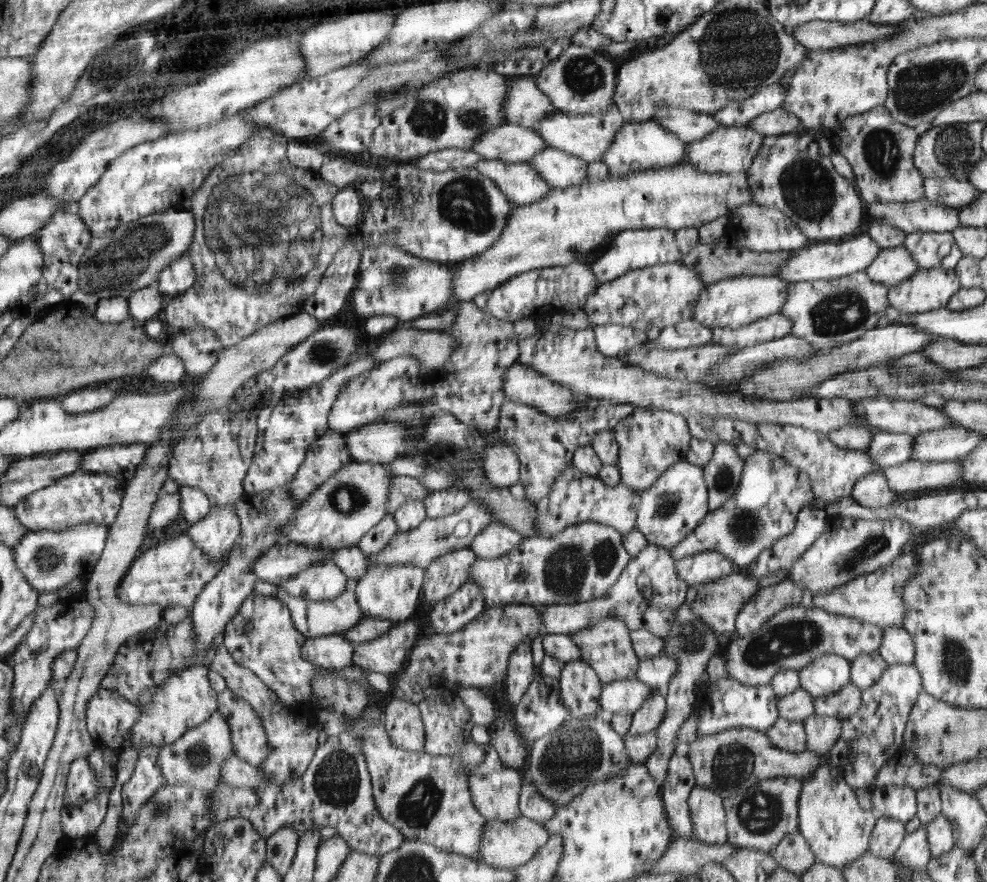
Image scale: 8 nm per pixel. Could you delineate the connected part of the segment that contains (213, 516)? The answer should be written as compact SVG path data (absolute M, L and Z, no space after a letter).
M236 503L232 505L214 505L198 523L191 525L188 534L195 544L204 549L210 559L222 559L228 549L240 537L240 518L236 512Z

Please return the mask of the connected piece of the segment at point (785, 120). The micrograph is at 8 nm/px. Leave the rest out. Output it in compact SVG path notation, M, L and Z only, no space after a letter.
M782 108L760 114L748 123L748 127L759 131L764 136L794 134L799 126L800 120L798 120L798 116L788 114Z

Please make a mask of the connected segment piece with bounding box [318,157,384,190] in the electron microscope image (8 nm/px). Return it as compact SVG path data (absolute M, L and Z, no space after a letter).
M331 157L331 160L322 165L318 172L326 182L334 184L338 190L350 186L358 178L360 180L364 178L365 181L380 179L384 173L380 168L358 165L350 160L336 157Z

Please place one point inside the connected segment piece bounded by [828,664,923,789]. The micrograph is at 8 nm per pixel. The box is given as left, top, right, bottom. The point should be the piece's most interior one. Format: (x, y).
(869, 739)

